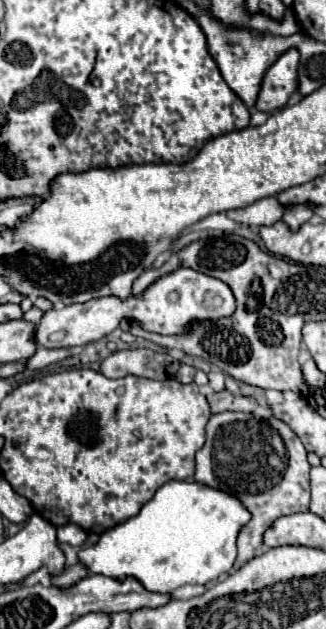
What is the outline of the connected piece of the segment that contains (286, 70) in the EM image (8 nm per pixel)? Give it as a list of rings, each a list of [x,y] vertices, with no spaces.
[[[289,49],[279,55],[279,59],[267,69],[261,91],[257,97],[257,109],[271,113],[285,107],[287,99],[297,91],[297,63],[299,51]]]

